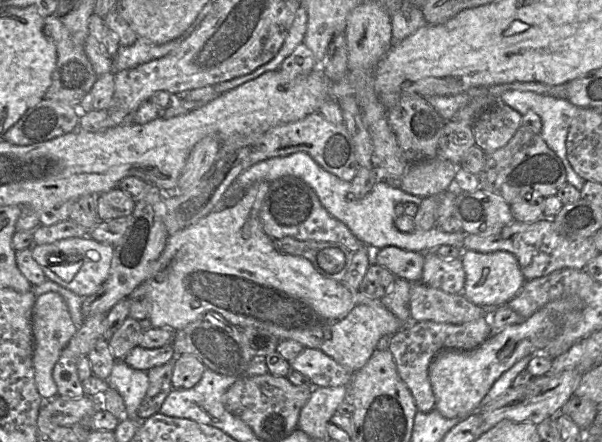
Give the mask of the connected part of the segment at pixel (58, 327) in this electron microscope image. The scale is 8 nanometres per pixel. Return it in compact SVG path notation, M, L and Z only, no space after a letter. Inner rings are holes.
M56 292L36 296L32 315L33 369L38 393L46 401L57 396L57 386L52 372L62 350L74 336L78 326L72 321L64 298Z

